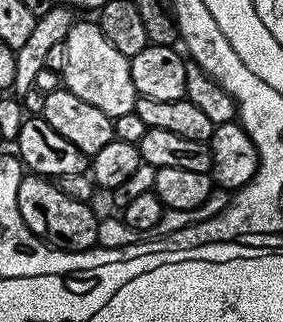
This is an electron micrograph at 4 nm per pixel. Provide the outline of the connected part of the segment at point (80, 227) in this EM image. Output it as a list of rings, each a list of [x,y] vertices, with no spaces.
[[[23,174],[16,200],[27,229],[57,251],[89,251],[97,244],[99,216],[94,215],[93,206],[64,193],[53,178]]]

